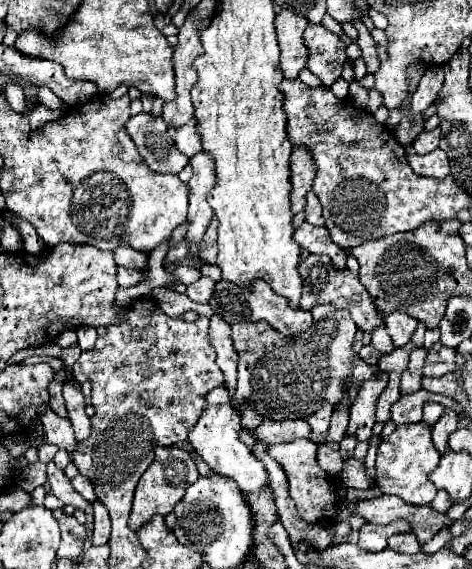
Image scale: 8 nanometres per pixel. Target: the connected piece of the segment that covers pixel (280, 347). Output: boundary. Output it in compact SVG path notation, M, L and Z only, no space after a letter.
M315 305L313 325L309 327L309 333L301 333L301 337L281 337L281 333L271 325L265 325L265 321L235 323L231 337L239 353L239 381L231 405L239 409L239 403L249 401L271 421L307 419L321 407L321 401L337 405L343 399L345 379L351 379L349 397L353 401L359 383L377 371L353 353L351 345L355 333L357 325L349 311L335 305Z

